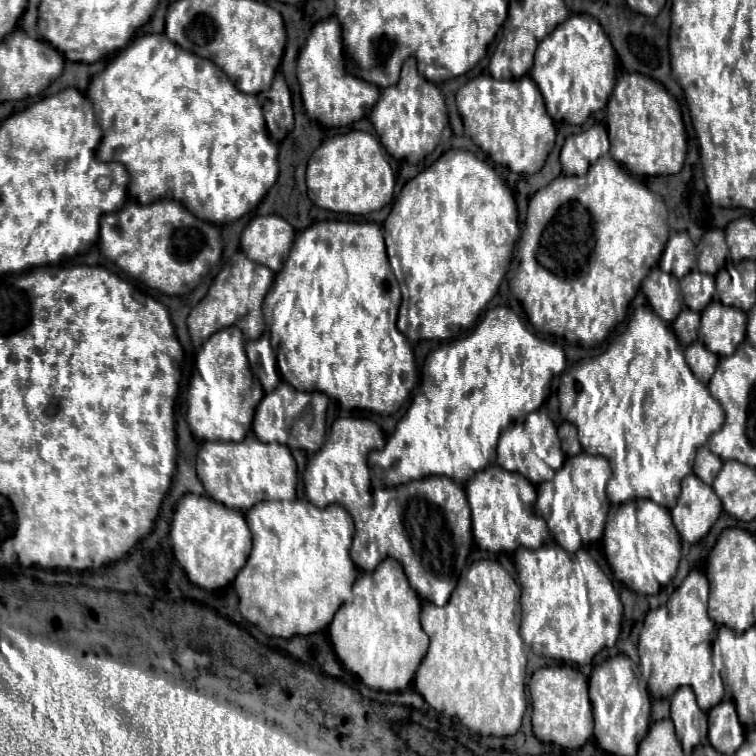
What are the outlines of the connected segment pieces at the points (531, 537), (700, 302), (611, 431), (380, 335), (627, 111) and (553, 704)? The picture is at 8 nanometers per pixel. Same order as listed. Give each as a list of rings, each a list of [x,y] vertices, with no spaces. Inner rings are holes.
[[[490,465],[486,467],[486,471],[478,471],[478,475],[470,479],[470,483],[466,483],[466,495],[472,509],[472,533],[480,549],[490,553],[510,553],[518,547],[538,549],[550,539],[546,521],[532,507],[534,493],[528,495],[528,501],[524,501],[520,495],[520,481],[520,475],[512,475],[498,465]]]
[[[694,243],[694,247],[696,247],[696,263],[686,275],[680,277],[678,287],[680,287],[682,309],[691,309],[696,313],[700,313],[713,300],[716,291],[716,273],[710,275],[710,273],[699,271],[697,267],[697,246],[698,244]]]
[[[642,305],[642,307],[634,309],[626,331],[618,339],[618,345],[620,347],[610,347],[606,353],[602,353],[586,363],[578,363],[562,377],[562,383],[558,389],[560,415],[566,421],[570,421],[572,425],[576,425],[578,439],[586,453],[602,455],[610,461],[612,477],[606,487],[606,493],[614,505],[626,503],[630,499],[652,499],[658,505],[672,507],[676,504],[680,494],[682,477],[692,473],[696,449],[702,447],[710,439],[710,435],[714,431],[718,431],[718,427],[722,427],[726,415],[722,411],[722,405],[710,395],[708,387],[704,383],[700,383],[692,375],[690,367],[686,365],[684,355],[686,360],[688,347],[678,343],[674,331],[672,331],[672,325],[662,323],[662,319],[658,319],[658,315],[654,315],[654,311],[650,311],[650,307]],[[622,359],[626,359],[626,363],[630,363],[626,381],[630,379],[632,383],[638,383],[638,391],[634,391],[632,383],[626,383],[624,379],[616,377],[616,383],[614,383],[614,377],[610,375],[610,367],[606,367],[606,363],[622,363]]]
[[[341,220],[310,225],[296,237],[288,265],[278,273],[278,283],[286,285],[292,293],[292,305],[286,309],[286,303],[282,303],[280,309],[272,309],[270,335],[274,337],[274,345],[284,351],[304,391],[322,391],[344,409],[368,409],[382,415],[396,413],[411,394],[408,387],[418,385],[419,374],[412,348],[397,329],[401,291],[388,263],[380,227],[370,221]]]
[[[622,73],[606,109],[610,157],[638,177],[674,175],[686,157],[686,133],[676,99],[658,81],[640,73]]]
[[[570,665],[544,667],[544,669],[534,671],[534,675],[528,683],[528,691],[530,691],[530,701],[532,701],[532,729],[540,741],[556,743],[556,745],[568,747],[568,749],[580,749],[587,742],[592,742],[598,747],[598,743],[594,739],[594,711],[592,711],[592,703],[590,703],[589,677],[572,669]]]

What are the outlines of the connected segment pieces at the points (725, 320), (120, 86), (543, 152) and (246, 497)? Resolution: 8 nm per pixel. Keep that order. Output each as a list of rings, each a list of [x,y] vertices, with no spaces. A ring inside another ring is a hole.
[[[712,301],[702,311],[702,323],[698,339],[706,345],[708,351],[724,357],[732,355],[734,349],[746,339],[746,313]]]
[[[142,35],[138,39],[134,39],[126,49],[122,49],[110,60],[102,73],[98,73],[90,81],[86,95],[96,111],[96,117],[100,121],[100,127],[104,133],[102,143],[98,147],[98,159],[124,163],[129,176],[132,177],[128,185],[127,199],[132,199],[142,205],[150,204],[152,201],[156,201],[156,199],[152,199],[152,189],[154,189],[154,197],[180,197],[178,201],[188,211],[200,213],[198,217],[202,221],[230,223],[230,221],[240,219],[254,207],[258,207],[258,203],[264,199],[268,189],[278,179],[278,146],[270,139],[270,135],[266,131],[266,123],[264,123],[264,115],[262,115],[262,107],[260,107],[258,99],[254,95],[246,95],[246,93],[238,91],[234,87],[234,83],[230,83],[230,79],[226,79],[224,71],[220,67],[216,67],[210,59],[202,59],[190,51],[184,51],[182,47],[178,47],[176,43],[166,39],[166,35]]]
[[[486,74],[466,83],[456,93],[464,133],[498,165],[516,173],[536,173],[542,169],[556,141],[554,121],[546,113],[544,99],[536,83],[528,77],[520,81],[496,81]]]
[[[254,435],[240,443],[206,441],[198,451],[196,471],[208,497],[230,509],[248,511],[258,501],[296,497],[296,461],[290,449],[280,443],[262,443]]]

